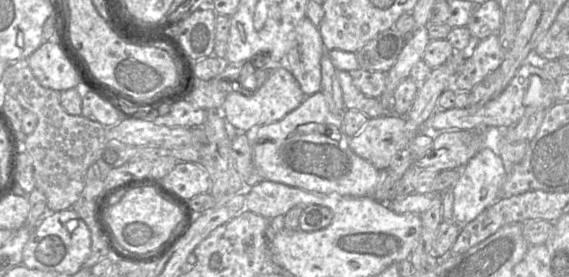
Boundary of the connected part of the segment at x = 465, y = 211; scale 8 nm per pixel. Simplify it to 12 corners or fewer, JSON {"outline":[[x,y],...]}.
{"outline":[[486,147],[460,170],[453,217],[467,224],[503,196],[507,172]]}

